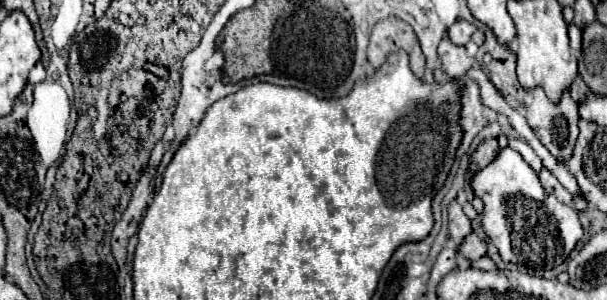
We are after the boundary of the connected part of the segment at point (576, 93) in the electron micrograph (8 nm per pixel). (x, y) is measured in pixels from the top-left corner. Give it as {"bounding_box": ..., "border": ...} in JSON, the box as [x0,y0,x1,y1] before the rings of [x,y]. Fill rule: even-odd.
{"bounding_box":[569,75,589,101],"border":[[[577,75],[577,77],[575,77],[575,81],[571,83],[569,91],[571,91],[571,97],[573,97],[575,101],[581,101],[581,97],[585,97],[585,93],[589,91],[589,87],[587,87],[587,85],[583,83],[583,79]]]}

